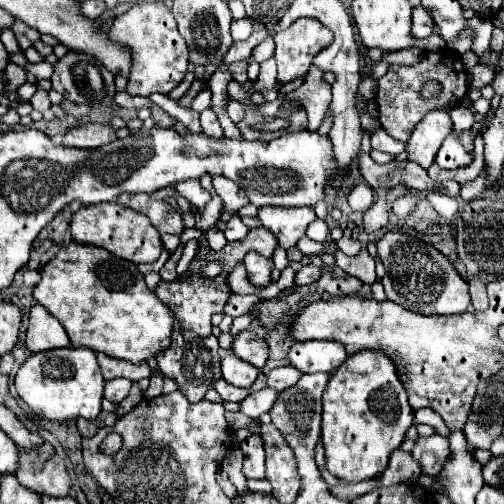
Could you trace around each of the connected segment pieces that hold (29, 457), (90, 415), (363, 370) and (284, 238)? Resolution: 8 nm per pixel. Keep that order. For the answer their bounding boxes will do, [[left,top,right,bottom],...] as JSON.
[[17,442,71,496],[15,348,105,420],[321,350,413,484],[259,207,317,248]]

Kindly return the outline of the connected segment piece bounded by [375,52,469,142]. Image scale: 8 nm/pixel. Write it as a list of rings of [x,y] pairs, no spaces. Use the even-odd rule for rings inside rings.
[[[431,52],[413,66],[391,64],[387,74],[377,82],[375,102],[379,106],[379,122],[387,130],[389,136],[393,136],[399,142],[407,142],[413,128],[423,120],[423,116],[427,112],[431,112],[435,108],[453,108],[455,104],[459,104],[459,98],[465,98],[467,90],[469,90],[469,80],[467,80],[467,70],[465,70],[461,58],[449,58],[445,52],[441,52],[441,54]],[[431,78],[435,78],[443,84],[443,92],[439,98],[423,100],[419,96],[419,90]]]

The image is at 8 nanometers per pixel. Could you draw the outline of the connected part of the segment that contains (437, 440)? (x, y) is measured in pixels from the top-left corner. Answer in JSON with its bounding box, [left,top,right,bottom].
[413,434,451,476]

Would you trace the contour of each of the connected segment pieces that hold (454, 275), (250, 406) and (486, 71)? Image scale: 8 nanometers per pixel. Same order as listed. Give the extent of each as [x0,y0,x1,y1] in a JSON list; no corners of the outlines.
[[377,230,469,314],[239,388,277,418],[469,66,495,88]]

